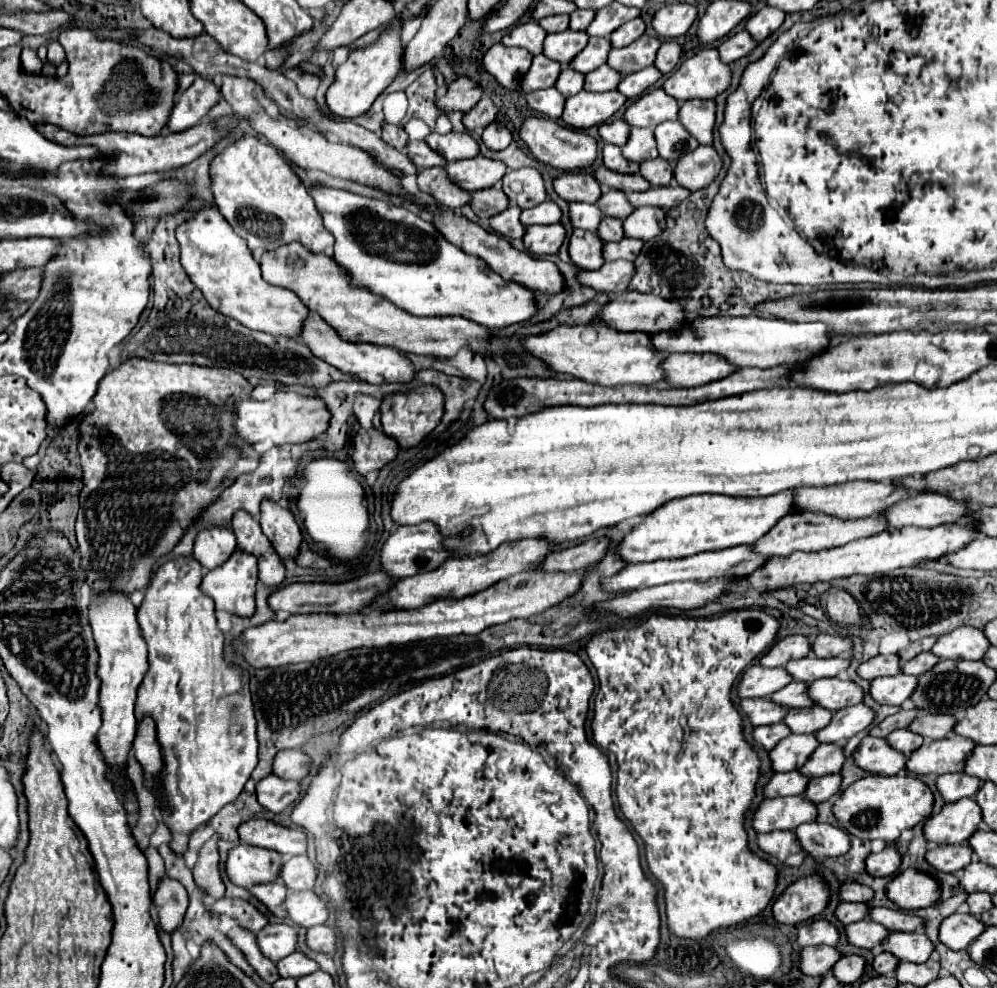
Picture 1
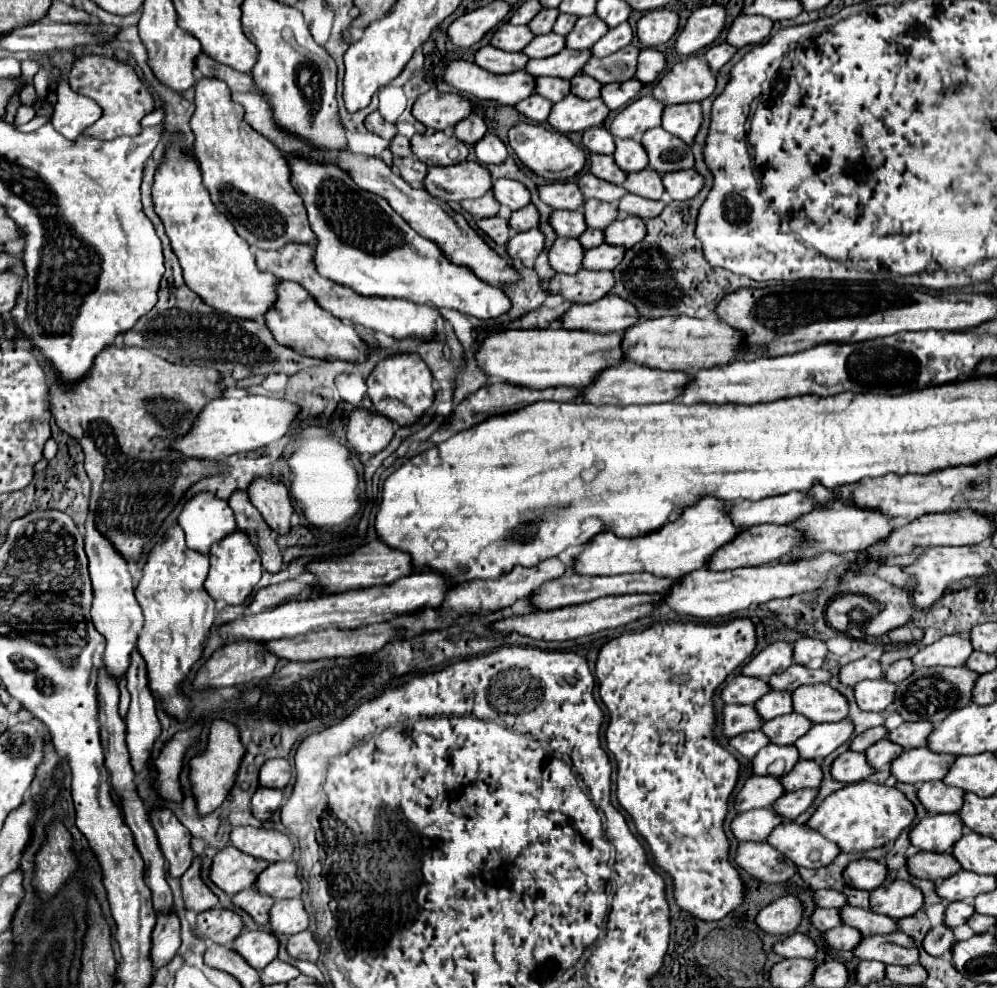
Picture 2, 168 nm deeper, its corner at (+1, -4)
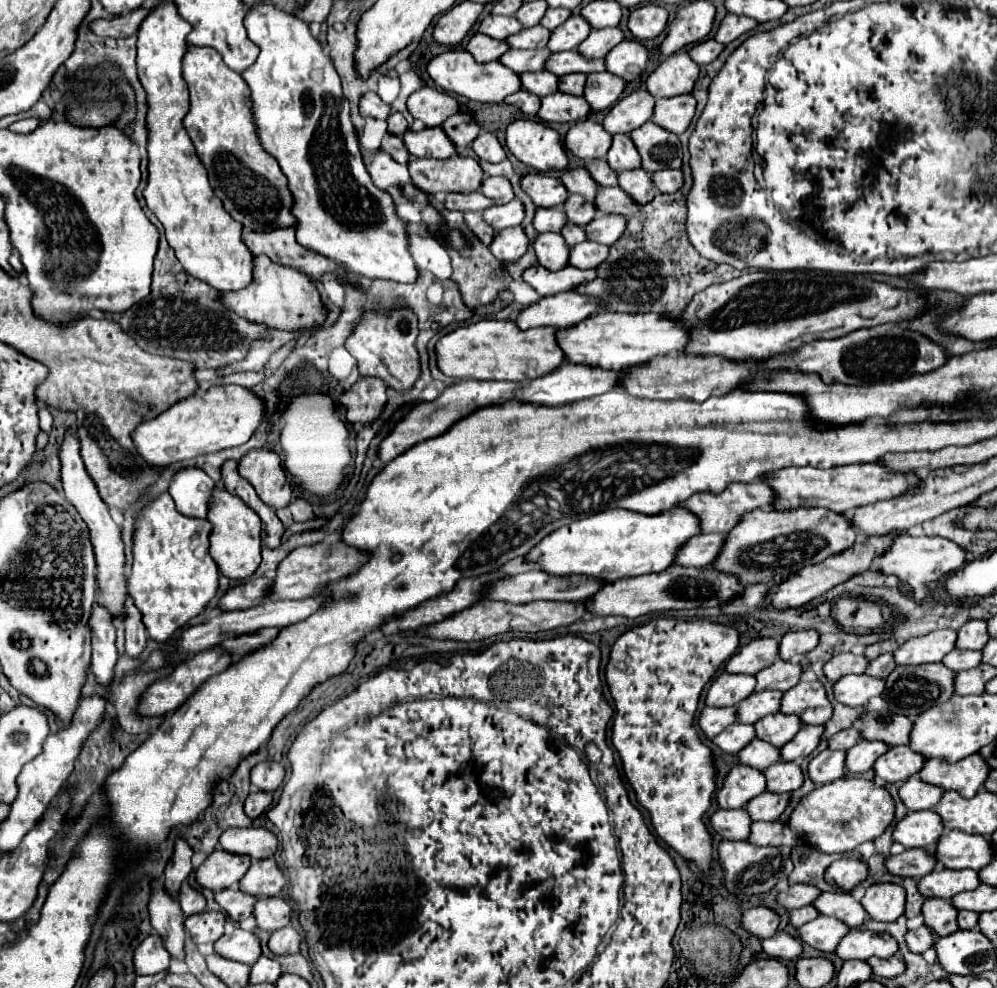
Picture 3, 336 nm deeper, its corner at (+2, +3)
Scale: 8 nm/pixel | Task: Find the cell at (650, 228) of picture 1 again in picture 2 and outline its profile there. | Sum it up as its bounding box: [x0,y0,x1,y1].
[605,216,647,248]

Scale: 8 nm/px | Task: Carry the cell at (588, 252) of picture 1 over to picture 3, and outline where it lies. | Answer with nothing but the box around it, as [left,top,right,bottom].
[534,233,570,271]

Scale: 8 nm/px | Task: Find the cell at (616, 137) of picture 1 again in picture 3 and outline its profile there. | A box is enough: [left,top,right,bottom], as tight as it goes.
[564,119,612,161]

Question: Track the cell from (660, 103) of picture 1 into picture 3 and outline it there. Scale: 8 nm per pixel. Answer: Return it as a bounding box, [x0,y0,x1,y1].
[604,89,654,135]

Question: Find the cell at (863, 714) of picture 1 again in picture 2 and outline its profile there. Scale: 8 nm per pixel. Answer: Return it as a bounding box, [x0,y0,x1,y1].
[795,718,855,760]

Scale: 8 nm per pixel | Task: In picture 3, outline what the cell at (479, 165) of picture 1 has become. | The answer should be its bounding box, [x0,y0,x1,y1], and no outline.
[408,155,482,193]

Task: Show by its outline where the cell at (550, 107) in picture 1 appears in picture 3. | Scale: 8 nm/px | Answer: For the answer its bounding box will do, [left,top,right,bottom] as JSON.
[504,89,540,115]

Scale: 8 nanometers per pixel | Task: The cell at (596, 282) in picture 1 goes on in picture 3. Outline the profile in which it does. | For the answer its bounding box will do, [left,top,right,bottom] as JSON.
[522,265,596,297]

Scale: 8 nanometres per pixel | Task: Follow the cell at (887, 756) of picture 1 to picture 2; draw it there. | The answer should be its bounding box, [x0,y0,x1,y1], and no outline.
[831,750,875,784]

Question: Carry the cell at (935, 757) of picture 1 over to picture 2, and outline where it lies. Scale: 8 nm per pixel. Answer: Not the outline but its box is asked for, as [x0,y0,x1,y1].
[891,748,953,784]

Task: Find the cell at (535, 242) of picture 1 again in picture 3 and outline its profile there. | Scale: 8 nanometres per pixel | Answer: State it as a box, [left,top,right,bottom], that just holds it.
[490,227,528,263]

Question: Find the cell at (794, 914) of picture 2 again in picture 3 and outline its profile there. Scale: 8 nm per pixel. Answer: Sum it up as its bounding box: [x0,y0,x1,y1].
[740,907,780,939]

